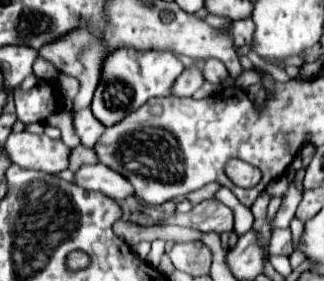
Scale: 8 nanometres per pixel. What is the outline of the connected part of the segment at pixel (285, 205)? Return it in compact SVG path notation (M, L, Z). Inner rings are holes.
M292 184L290 190L288 190L288 192L284 194L284 198L282 198L282 206L280 206L280 210L276 212L276 218L272 220L272 226L274 226L274 228L288 228L290 220L292 220L294 214L296 214L296 208L298 208L298 204L300 204L300 198L302 198L302 190L296 190L294 184Z

